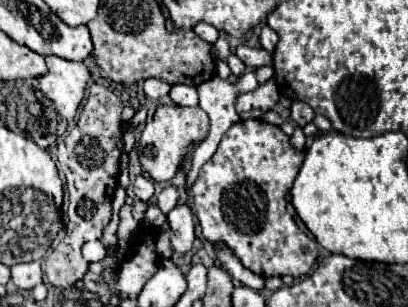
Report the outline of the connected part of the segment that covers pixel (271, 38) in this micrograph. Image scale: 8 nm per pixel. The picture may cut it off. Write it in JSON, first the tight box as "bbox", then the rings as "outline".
{"bbox":[259,26,277,52],"outline":[[[263,26],[261,28],[261,34],[259,34],[259,42],[261,42],[261,48],[265,48],[267,52],[273,52],[275,50],[275,44],[277,44],[277,34],[269,28],[269,26]]]}

